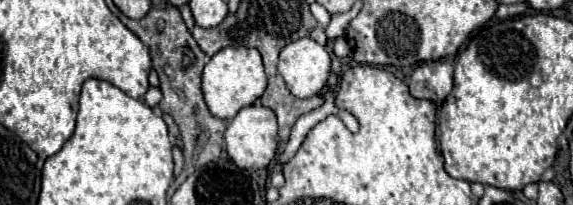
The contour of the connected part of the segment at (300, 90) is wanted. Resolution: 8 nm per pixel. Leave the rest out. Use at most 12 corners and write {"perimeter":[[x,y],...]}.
{"perimeter":[[304,37],[280,51],[278,71],[308,99],[330,75],[326,47]]}

